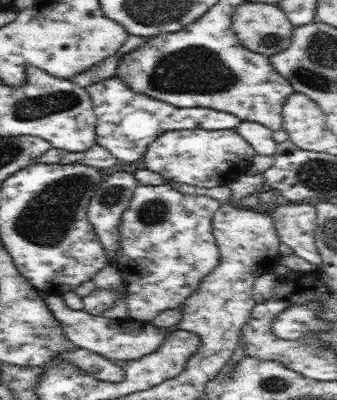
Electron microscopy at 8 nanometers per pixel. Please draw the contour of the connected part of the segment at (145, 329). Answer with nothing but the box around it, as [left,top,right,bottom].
[45,296,166,364]

